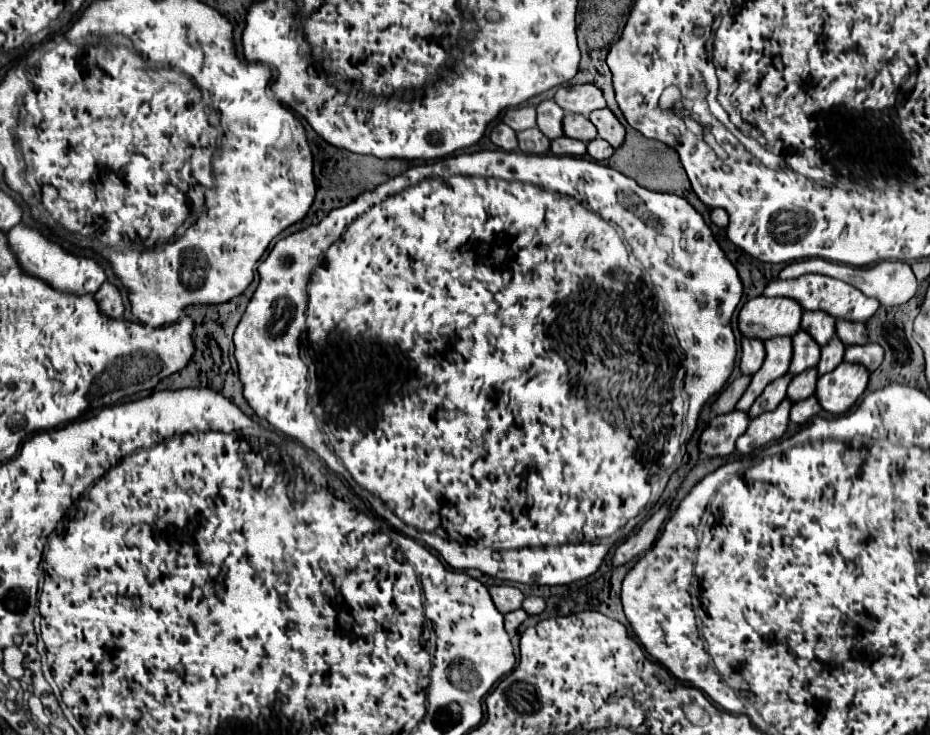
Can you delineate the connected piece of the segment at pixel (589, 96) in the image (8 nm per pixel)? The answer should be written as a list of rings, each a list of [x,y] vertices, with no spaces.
[[[579,84],[579,86],[563,86],[555,92],[553,100],[565,110],[589,116],[597,108],[605,108],[603,92],[593,84]]]

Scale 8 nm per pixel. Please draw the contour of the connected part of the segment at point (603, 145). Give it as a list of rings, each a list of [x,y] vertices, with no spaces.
[[[593,138],[589,144],[587,144],[587,154],[595,160],[605,160],[613,154],[613,148],[609,146],[609,142],[605,142],[603,138]]]

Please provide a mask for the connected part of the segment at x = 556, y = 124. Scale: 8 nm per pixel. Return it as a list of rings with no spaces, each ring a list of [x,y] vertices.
[[[545,100],[537,106],[537,128],[549,140],[561,136],[561,118],[563,118],[563,110],[553,100]]]

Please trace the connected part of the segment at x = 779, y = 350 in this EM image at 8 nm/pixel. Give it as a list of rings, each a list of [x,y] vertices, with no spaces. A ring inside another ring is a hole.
[[[771,338],[769,342],[765,342],[765,362],[763,362],[761,370],[751,378],[749,388],[737,402],[735,410],[747,412],[751,408],[751,404],[757,400],[757,396],[765,390],[767,384],[771,384],[779,376],[787,374],[791,356],[793,356],[791,350],[793,350],[791,338]]]

